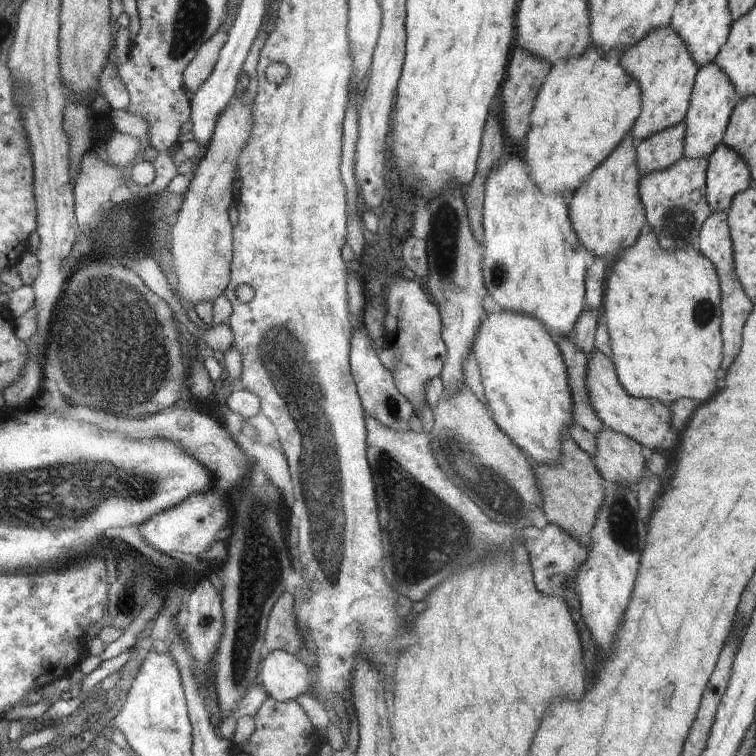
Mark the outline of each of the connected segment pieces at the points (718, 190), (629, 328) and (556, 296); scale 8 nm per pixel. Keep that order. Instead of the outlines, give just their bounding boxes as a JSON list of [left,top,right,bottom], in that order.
[[707,143,751,211],[601,230,722,407],[483,156,594,340]]

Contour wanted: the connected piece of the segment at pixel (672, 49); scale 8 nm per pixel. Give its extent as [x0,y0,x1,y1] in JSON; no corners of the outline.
[624,25,699,140]

